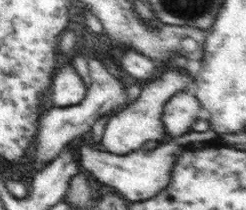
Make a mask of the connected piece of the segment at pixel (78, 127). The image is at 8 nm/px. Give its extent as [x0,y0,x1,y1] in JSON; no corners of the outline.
[33,60,129,170]

